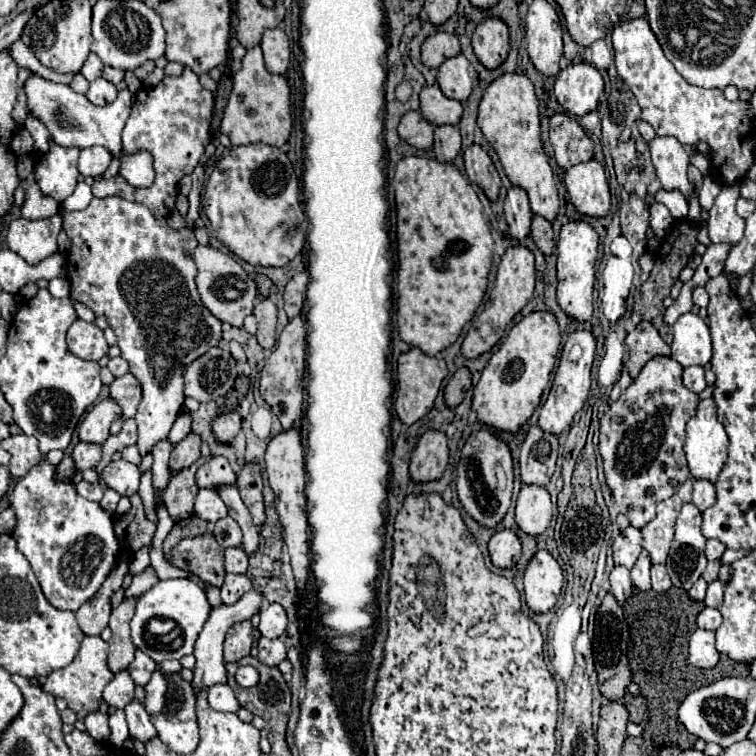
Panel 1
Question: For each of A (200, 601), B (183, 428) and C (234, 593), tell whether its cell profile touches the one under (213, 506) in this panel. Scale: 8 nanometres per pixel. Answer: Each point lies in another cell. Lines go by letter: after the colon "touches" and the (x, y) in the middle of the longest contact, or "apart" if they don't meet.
A: apart
B: apart
C: apart

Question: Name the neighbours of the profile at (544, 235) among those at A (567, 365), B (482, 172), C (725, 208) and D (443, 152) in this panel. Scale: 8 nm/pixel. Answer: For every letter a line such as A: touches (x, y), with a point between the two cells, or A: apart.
A: apart
B: apart
C: apart
D: apart

